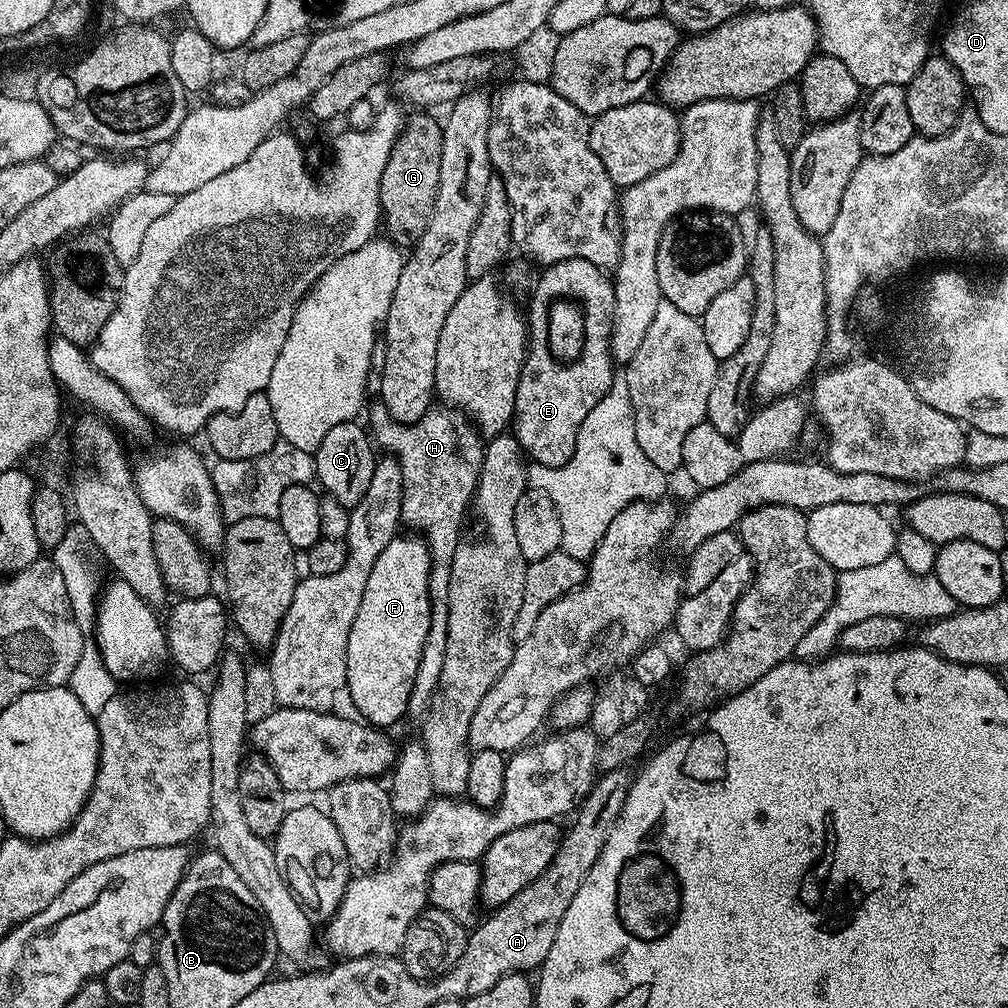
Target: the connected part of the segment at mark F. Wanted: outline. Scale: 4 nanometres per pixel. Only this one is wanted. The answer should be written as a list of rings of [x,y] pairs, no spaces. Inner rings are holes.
[[[416,534],[397,535],[395,540],[378,554],[374,570],[370,570],[370,579],[366,581],[366,590],[362,593],[362,606],[354,614],[354,626],[350,626],[350,638],[346,646],[346,696],[361,712],[367,723],[373,726],[388,726],[405,719],[410,690],[414,686],[414,674],[418,674],[418,662],[422,658],[422,646],[426,634],[430,634],[430,574],[432,573],[432,555],[428,553],[428,543]]]

